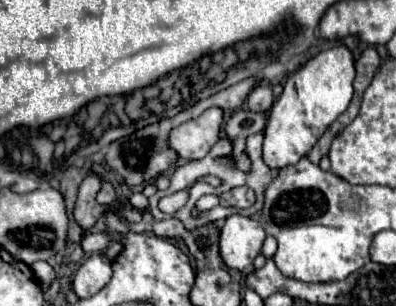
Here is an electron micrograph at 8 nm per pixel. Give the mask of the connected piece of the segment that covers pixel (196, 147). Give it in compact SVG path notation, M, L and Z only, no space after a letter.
M208 108L198 118L176 126L168 134L168 146L184 160L200 160L216 144L222 124L222 110Z

